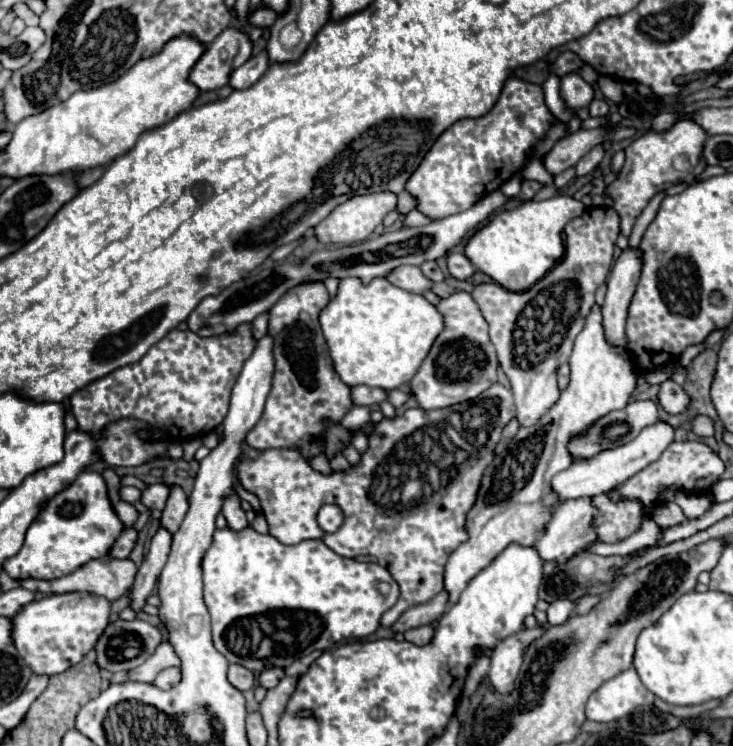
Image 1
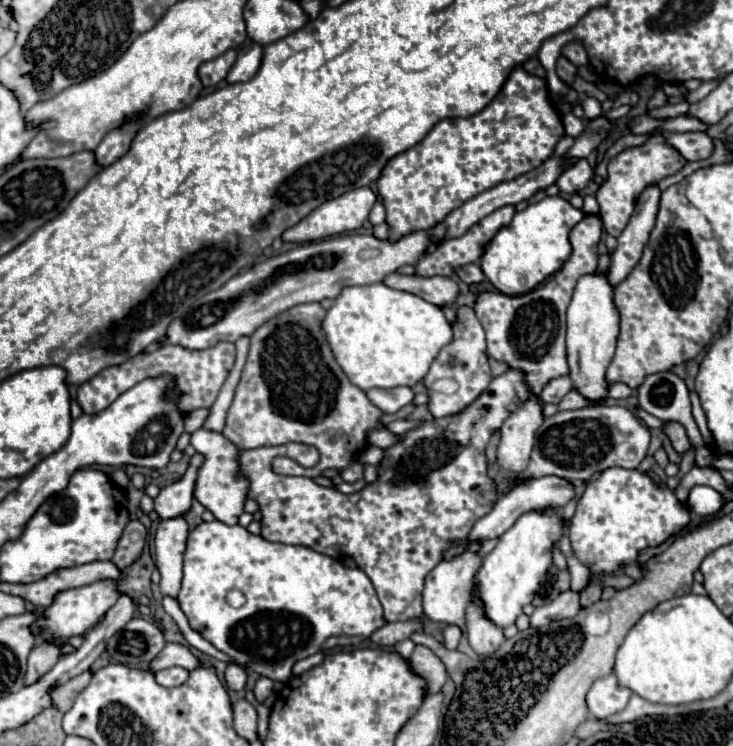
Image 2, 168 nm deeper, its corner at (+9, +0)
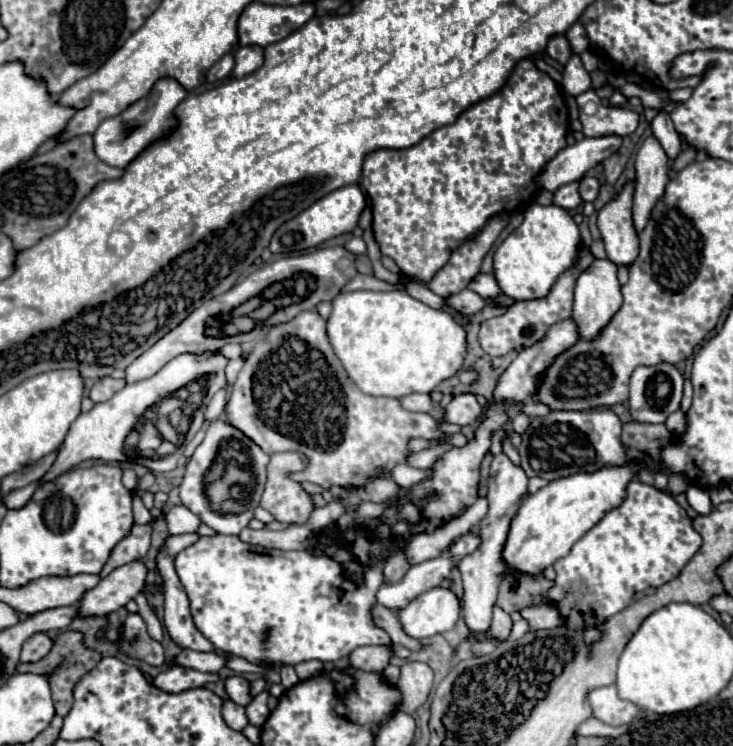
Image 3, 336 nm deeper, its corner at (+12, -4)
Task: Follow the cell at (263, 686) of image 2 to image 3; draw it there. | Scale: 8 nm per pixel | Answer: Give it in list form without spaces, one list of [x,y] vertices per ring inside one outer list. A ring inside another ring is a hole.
[[[264,690],[264,692],[260,692],[248,706],[246,706],[246,714],[248,714],[248,720],[250,720],[250,724],[254,724],[254,726],[262,726],[264,722],[266,722],[266,718],[268,718],[268,714],[270,714],[270,708],[268,708],[268,690]]]

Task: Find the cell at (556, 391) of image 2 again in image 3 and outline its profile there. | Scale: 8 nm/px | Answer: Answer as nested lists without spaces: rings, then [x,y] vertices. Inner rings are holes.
[[[518,412],[518,414],[512,418],[512,428],[514,428],[516,432],[524,434],[524,430],[530,426],[530,422],[532,422],[532,418],[530,418],[528,414],[524,414],[524,412]]]

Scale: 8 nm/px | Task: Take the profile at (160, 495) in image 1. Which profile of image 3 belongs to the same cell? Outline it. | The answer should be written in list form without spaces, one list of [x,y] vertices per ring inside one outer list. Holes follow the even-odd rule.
[[[172,506],[166,510],[166,522],[170,534],[184,534],[184,532],[196,532],[200,526],[200,518],[190,512],[186,506]]]

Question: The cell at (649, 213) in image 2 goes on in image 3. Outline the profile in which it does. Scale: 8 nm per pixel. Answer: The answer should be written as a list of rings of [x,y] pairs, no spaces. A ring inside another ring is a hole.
[[[648,136],[636,156],[636,192],[634,192],[634,210],[632,210],[636,232],[642,232],[644,226],[648,224],[652,206],[656,206],[656,202],[664,196],[664,186],[668,184],[668,180],[670,180],[668,178],[668,156],[658,144],[658,140],[654,136]]]

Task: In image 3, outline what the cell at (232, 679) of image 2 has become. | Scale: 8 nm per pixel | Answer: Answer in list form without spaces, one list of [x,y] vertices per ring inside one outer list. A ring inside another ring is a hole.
[[[228,676],[224,680],[224,688],[230,696],[230,700],[234,700],[236,704],[246,706],[250,702],[250,684],[246,678],[242,676]]]

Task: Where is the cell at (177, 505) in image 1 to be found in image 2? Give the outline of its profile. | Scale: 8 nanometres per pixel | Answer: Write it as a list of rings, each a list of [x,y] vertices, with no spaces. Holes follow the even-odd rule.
[[[183,518],[161,520],[155,534],[155,560],[161,574],[161,594],[177,598],[183,578],[183,554],[187,544],[187,522]]]

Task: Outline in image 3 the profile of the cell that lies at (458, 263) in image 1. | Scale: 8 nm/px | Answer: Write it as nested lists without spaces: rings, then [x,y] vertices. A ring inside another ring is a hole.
[[[478,274],[478,276],[474,276],[470,280],[468,288],[472,292],[480,294],[482,298],[494,298],[494,296],[500,294],[500,288],[498,288],[498,284],[496,284],[496,280],[494,280],[492,274]]]

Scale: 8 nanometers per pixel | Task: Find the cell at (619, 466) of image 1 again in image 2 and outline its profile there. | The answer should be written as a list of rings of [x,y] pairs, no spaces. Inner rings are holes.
[[[547,476],[547,478],[537,478],[537,480],[531,480],[531,482],[527,482],[527,484],[521,484],[521,486],[517,486],[515,490],[511,490],[509,494],[505,494],[503,498],[499,498],[499,500],[495,502],[491,514],[487,514],[487,516],[483,516],[481,520],[477,520],[465,540],[453,540],[453,542],[449,544],[449,548],[443,552],[443,560],[453,560],[453,558],[461,556],[461,554],[467,550],[467,546],[469,546],[471,542],[483,542],[483,540],[501,536],[501,534],[503,534],[505,530],[509,530],[509,528],[515,524],[515,520],[517,520],[521,514],[525,514],[527,510],[547,510],[547,506],[563,506],[563,504],[567,504],[571,498],[573,498],[573,486],[571,486],[567,480],[563,480],[563,478],[551,478],[551,476]]]

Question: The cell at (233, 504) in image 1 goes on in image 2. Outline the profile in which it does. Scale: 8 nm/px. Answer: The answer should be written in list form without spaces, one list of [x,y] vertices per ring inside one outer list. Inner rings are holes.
[[[199,428],[191,434],[191,446],[203,456],[203,464],[197,470],[197,480],[193,488],[193,496],[209,510],[213,516],[223,524],[237,524],[239,516],[243,514],[243,506],[249,492],[249,480],[241,478],[239,472],[239,454],[241,448],[237,448],[231,440],[227,440],[221,432],[213,432],[207,428]]]

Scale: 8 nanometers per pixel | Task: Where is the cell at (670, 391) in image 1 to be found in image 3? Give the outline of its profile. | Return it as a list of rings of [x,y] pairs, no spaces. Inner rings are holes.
[[[658,364],[658,366],[638,366],[630,378],[630,398],[628,408],[636,422],[644,424],[658,424],[666,422],[666,418],[680,410],[682,402],[682,374],[672,364]]]

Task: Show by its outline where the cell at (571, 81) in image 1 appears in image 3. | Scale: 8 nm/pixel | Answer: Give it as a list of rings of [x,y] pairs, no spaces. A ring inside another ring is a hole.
[[[554,36],[550,42],[548,42],[548,46],[546,46],[546,52],[548,52],[548,56],[550,58],[554,58],[558,64],[566,64],[568,60],[570,60],[570,56],[572,56],[572,50],[570,50],[570,44],[568,44],[568,40],[566,40],[566,36]]]

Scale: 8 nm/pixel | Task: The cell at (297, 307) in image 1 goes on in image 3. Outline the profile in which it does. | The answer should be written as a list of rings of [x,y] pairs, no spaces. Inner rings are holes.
[[[304,310],[300,312],[296,318],[292,318],[290,322],[286,324],[278,324],[278,326],[272,326],[266,336],[254,344],[252,352],[248,354],[234,386],[232,386],[232,394],[230,394],[230,400],[226,404],[226,414],[224,414],[224,422],[228,422],[230,426],[236,426],[236,430],[240,430],[244,436],[248,436],[252,442],[256,442],[266,454],[274,454],[274,452],[286,452],[286,450],[294,450],[294,452],[302,452],[310,462],[308,462],[308,468],[302,470],[302,472],[294,472],[292,474],[292,480],[296,482],[304,482],[304,480],[310,480],[314,484],[320,484],[324,488],[330,488],[332,484],[338,484],[338,486],[364,486],[366,482],[370,482],[374,476],[378,476],[378,472],[384,468],[386,474],[384,478],[390,478],[390,470],[396,466],[396,464],[402,464],[404,458],[408,456],[408,440],[414,438],[414,436],[422,436],[422,438],[440,438],[442,434],[438,432],[438,424],[436,420],[430,416],[430,414],[416,414],[416,412],[408,412],[400,406],[400,402],[396,398],[376,398],[376,396],[368,396],[364,392],[358,390],[358,386],[348,378],[348,374],[344,372],[340,360],[336,358],[336,354],[332,352],[332,346],[328,342],[328,336],[326,336],[326,320],[316,312],[316,310]]]

